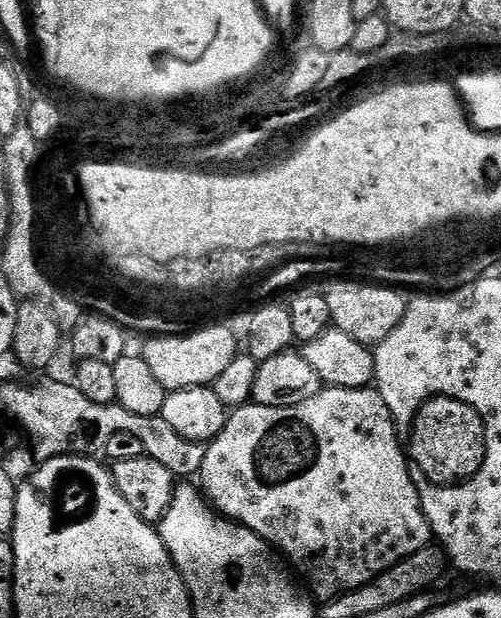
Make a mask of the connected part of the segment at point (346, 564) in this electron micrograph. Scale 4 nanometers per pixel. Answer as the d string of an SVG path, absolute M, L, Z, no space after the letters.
M324 387L317 395L313 395L313 399L305 399L305 403L293 403L285 407L265 407L248 403L240 405L228 416L225 427L216 435L214 441L207 445L205 463L201 463L201 471L197 477L198 480L203 480L201 489L208 502L222 516L243 525L246 529L251 529L276 550L283 549L284 555L289 560L296 561L300 571L311 580L316 598L334 599L342 593L348 593L369 583L398 561L403 561L409 555L426 549L432 544L433 534L431 525L423 514L421 489L415 486L415 481L411 478L412 466L409 464L404 442L403 445L399 442L399 433L401 429L395 423L395 416L389 411L385 399L381 399L379 390L375 387L362 389Z

